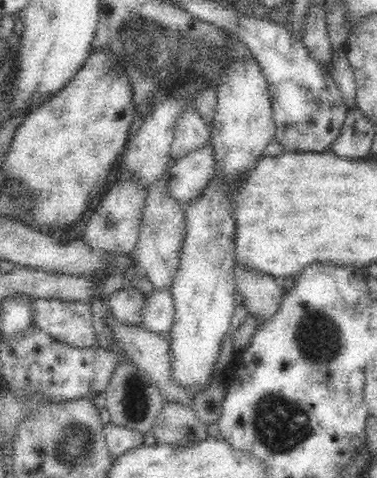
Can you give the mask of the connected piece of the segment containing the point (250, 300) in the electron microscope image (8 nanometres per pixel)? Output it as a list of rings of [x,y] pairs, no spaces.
[[[235,268],[235,288],[243,296],[247,312],[257,318],[259,328],[275,318],[285,294],[281,280],[243,268]]]

